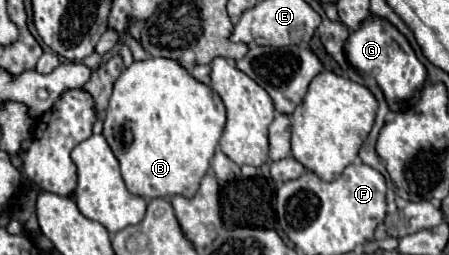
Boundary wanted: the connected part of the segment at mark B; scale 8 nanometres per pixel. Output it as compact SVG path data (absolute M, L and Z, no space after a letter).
M170 58L134 60L114 82L110 104L104 112L104 138L120 162L122 178L132 194L146 200L176 196L194 196L202 176L210 168L220 134L226 124L226 108L220 96L208 86L198 82L186 68Z

